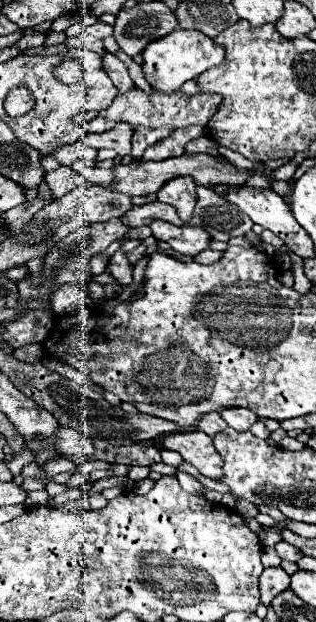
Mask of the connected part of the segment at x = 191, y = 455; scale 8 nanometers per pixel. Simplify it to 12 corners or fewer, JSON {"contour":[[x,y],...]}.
{"contour":[[202,431],[170,433],[164,449],[214,479],[222,459]]}

